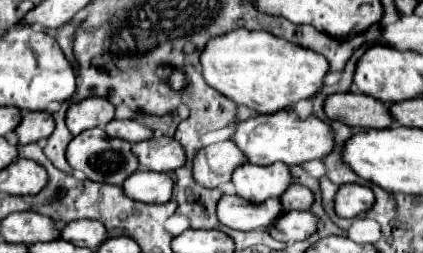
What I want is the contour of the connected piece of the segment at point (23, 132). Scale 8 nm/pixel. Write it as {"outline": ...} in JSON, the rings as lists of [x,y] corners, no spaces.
{"outline":[[[30,111],[24,113],[22,123],[16,129],[20,145],[38,143],[40,139],[48,139],[54,131],[54,117],[48,111]]]}

